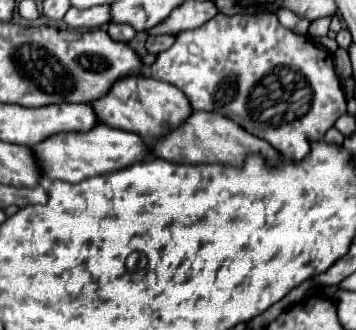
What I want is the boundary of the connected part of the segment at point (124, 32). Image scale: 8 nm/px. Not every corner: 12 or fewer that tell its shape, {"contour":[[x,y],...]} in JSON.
{"contour":[[110,24],[112,40],[130,42],[136,30],[128,24]]}

